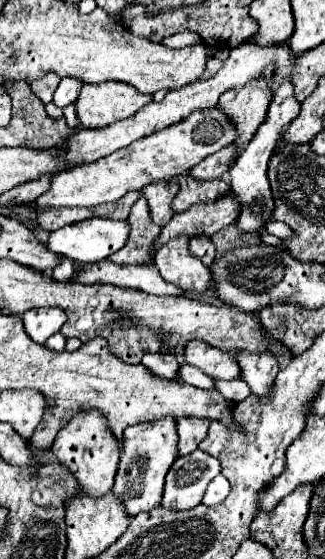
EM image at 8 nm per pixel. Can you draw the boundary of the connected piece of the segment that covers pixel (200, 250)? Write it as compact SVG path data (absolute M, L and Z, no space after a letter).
M192 237L190 239L190 253L194 257L198 257L206 267L210 267L216 257L216 247L214 247L212 239L208 239L208 237Z

